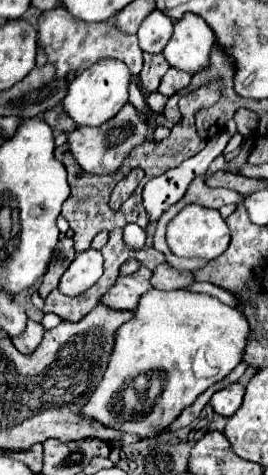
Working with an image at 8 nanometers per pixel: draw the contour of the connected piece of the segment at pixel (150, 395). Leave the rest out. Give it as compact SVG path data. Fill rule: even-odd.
M150 290L142 296L134 318L118 330L104 378L82 414L122 432L134 432L144 440L152 438L160 434L178 416L178 412L182 412L182 408L190 406L198 394L208 390L212 384L222 382L242 362L248 336L250 324L242 310L226 306L214 296L190 290Z

